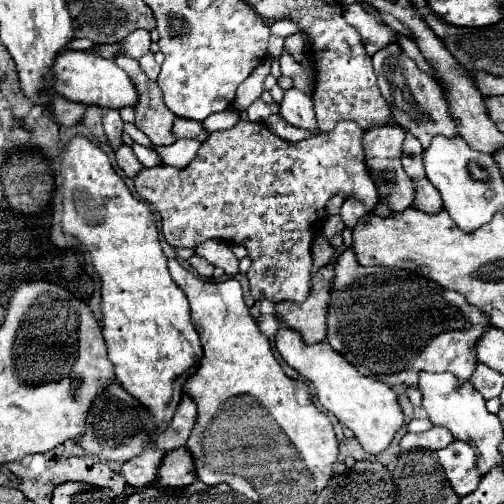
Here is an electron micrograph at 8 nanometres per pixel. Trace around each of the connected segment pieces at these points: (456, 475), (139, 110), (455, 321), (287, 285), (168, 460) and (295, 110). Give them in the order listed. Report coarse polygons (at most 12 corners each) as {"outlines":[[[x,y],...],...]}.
{"outlines":[[[467,442],[437,450],[459,496],[477,490],[481,474]],[[113,56],[137,90],[135,126],[173,144],[173,112],[137,60]],[[335,268],[327,342],[361,374],[469,380],[489,320],[415,272]],[[241,118],[137,194],[173,248],[247,248],[251,294],[309,296],[331,196],[379,202],[349,120],[289,144]],[[187,448],[165,454],[157,478],[163,486],[189,486],[195,468]],[[291,88],[279,114],[297,128],[317,132],[311,96]]]}

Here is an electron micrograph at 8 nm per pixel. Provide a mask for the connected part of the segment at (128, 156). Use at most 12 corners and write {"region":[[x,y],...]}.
{"region":[[121,144],[115,152],[117,166],[133,178],[143,164],[131,146]]}

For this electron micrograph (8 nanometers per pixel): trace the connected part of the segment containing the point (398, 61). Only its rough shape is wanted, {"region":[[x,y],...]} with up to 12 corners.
{"region":[[399,44],[373,54],[395,122],[427,148],[457,136],[435,78]]}

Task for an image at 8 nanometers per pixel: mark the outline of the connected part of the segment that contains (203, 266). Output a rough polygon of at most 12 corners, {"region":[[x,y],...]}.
{"region":[[199,256],[189,264],[205,278],[213,278],[213,266]]}

